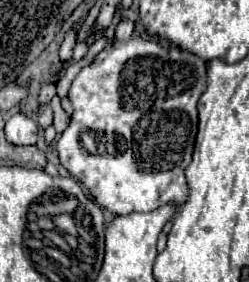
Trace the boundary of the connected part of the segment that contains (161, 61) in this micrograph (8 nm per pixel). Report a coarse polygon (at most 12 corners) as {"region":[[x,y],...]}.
{"region":[[122,19],[56,149],[114,215],[188,199],[208,63]]}

